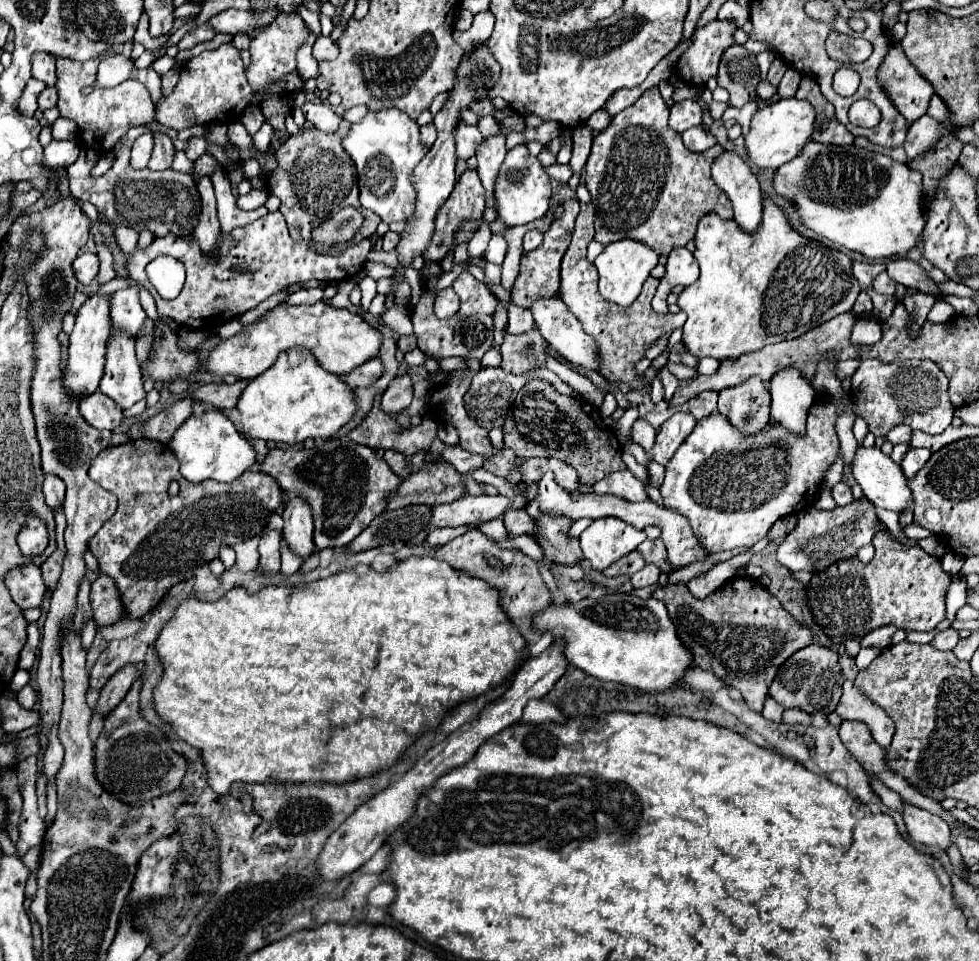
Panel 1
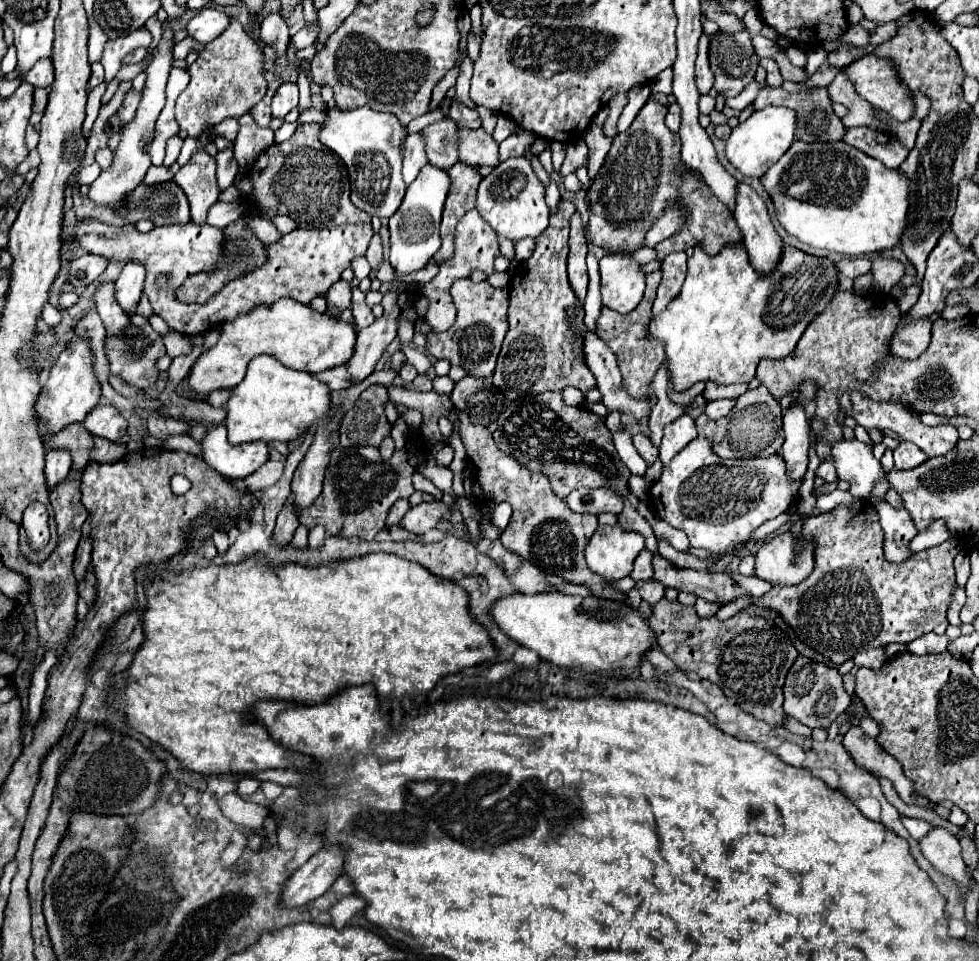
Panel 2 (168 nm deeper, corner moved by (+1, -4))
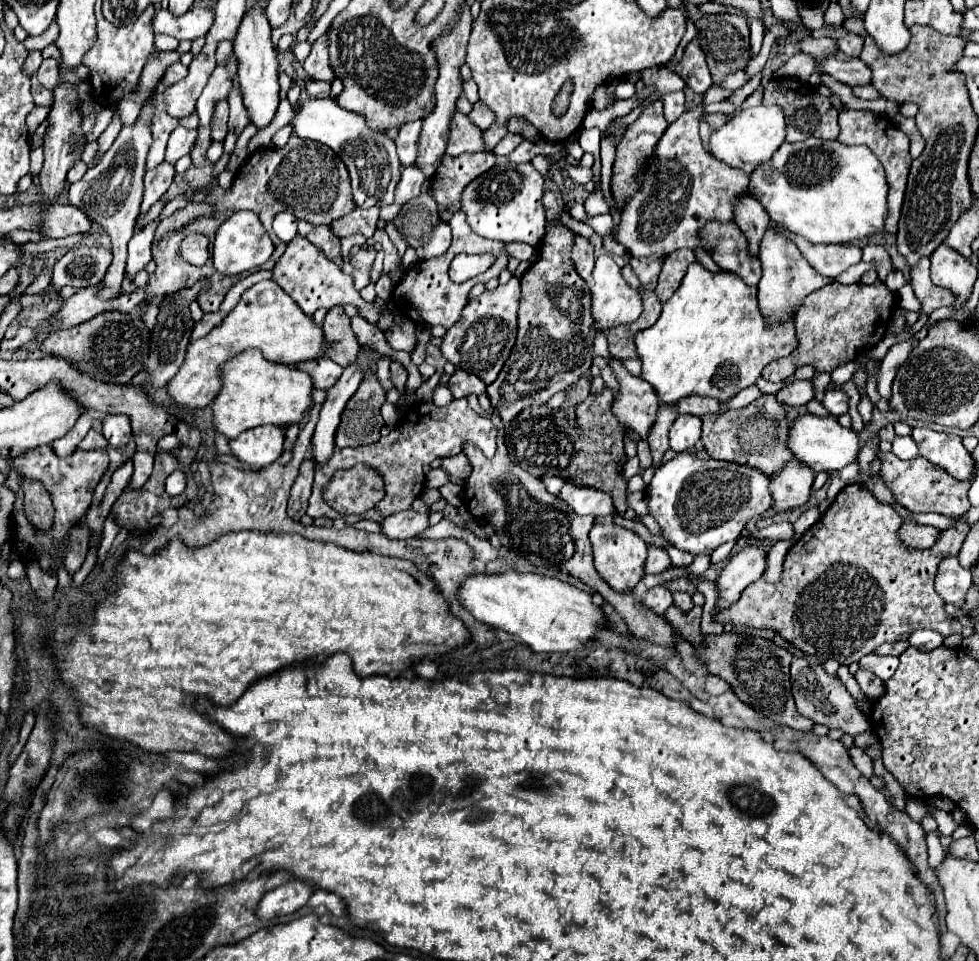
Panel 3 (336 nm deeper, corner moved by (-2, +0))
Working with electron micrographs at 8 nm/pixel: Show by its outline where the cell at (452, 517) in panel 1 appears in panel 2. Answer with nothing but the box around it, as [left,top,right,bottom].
[400,501,452,535]

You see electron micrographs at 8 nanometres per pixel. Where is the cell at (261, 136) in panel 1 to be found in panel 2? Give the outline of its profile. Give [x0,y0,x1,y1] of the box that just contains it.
[234,111,274,171]

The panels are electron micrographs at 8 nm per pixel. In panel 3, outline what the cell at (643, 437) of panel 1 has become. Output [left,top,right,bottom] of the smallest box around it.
[637,439,651,469]

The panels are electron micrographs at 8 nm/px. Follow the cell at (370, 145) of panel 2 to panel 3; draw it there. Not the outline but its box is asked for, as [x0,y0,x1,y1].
[291,99,401,207]

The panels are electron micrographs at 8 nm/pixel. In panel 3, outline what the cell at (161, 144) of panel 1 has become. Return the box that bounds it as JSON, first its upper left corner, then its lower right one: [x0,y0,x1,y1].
[141,161,175,215]

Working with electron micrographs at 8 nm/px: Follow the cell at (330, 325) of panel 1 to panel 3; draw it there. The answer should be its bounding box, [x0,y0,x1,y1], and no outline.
[167,281,329,409]

